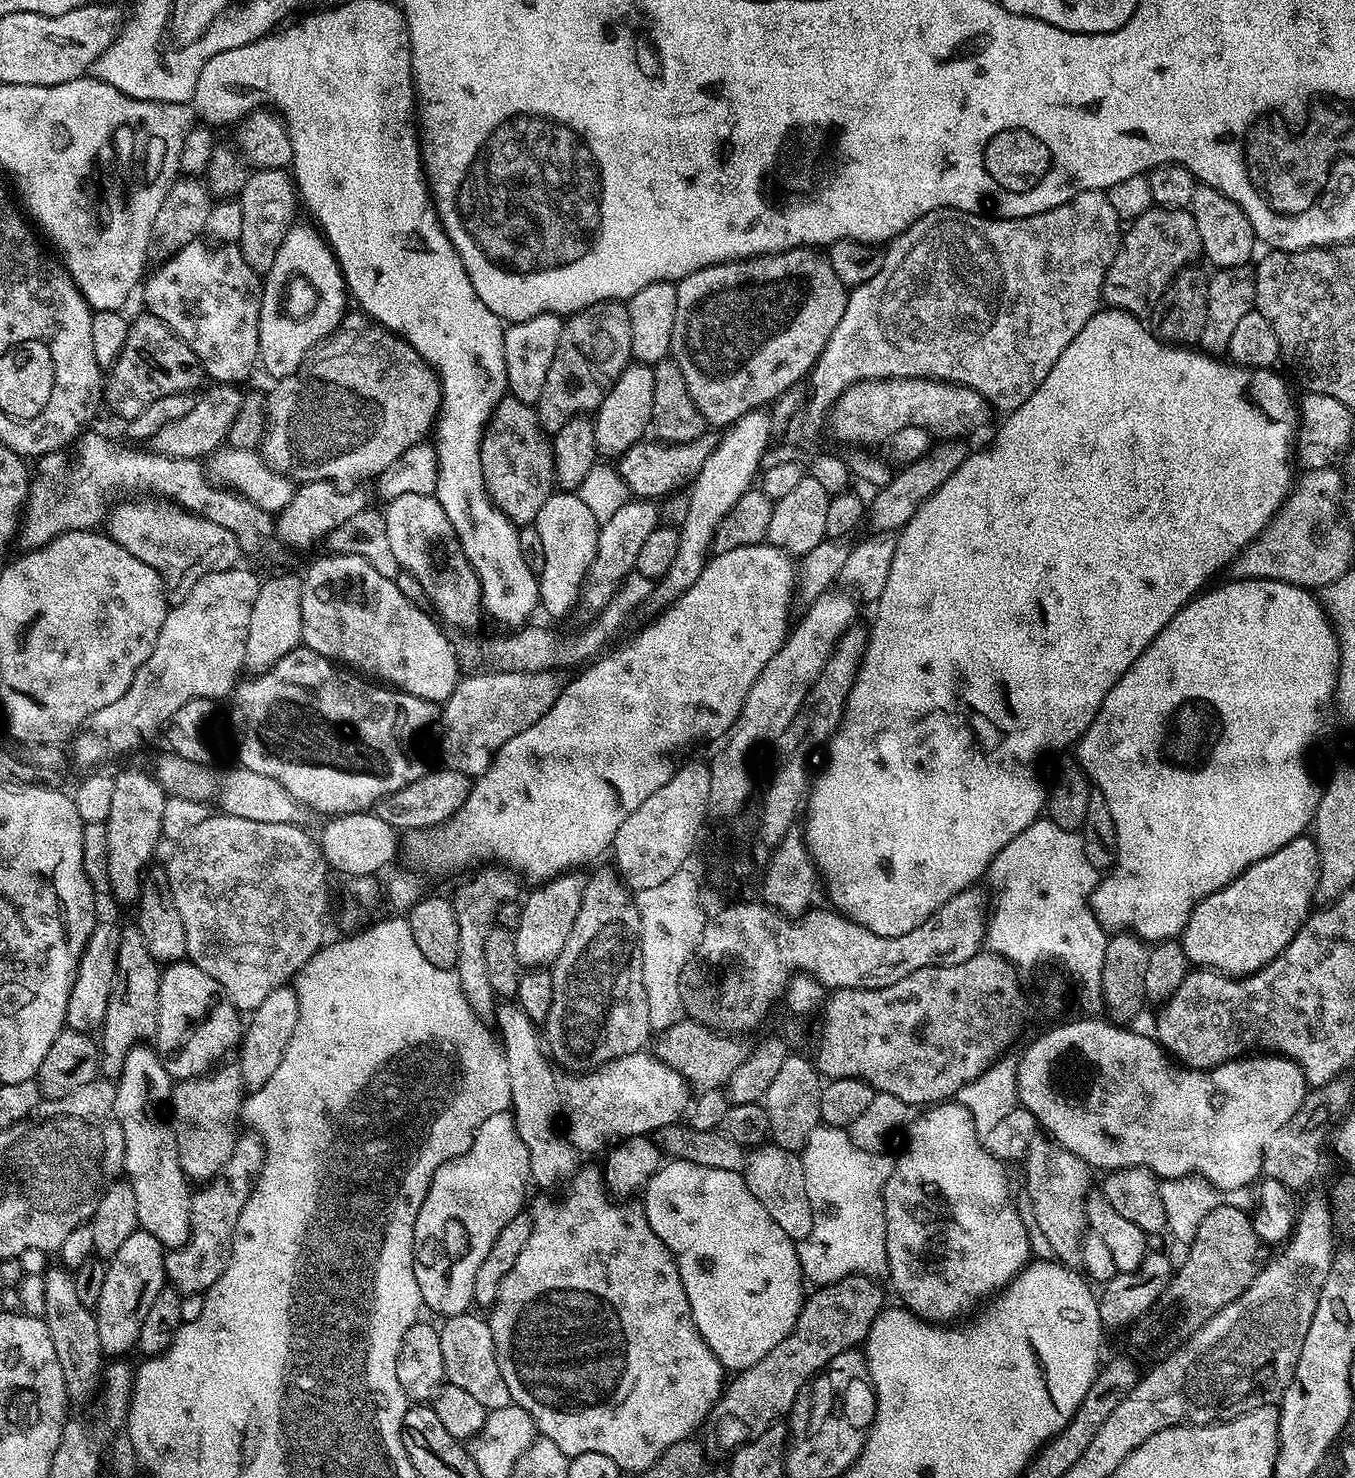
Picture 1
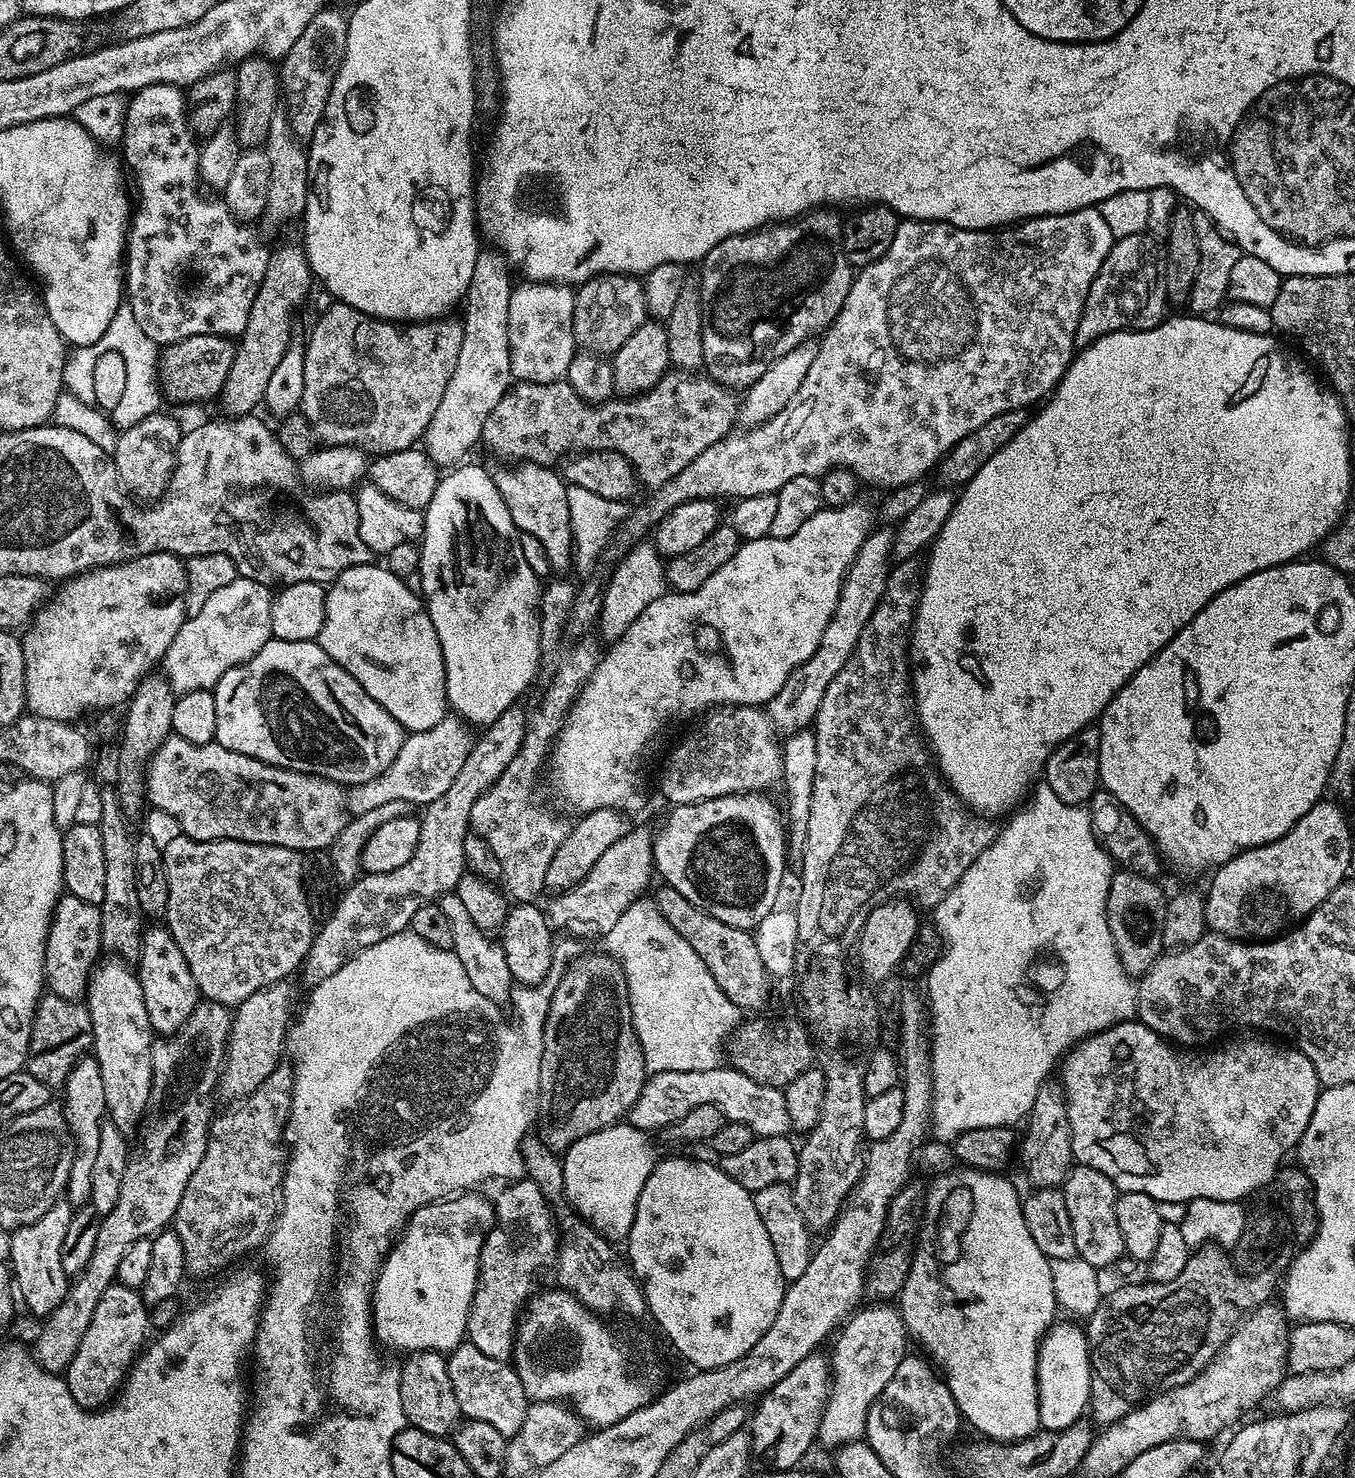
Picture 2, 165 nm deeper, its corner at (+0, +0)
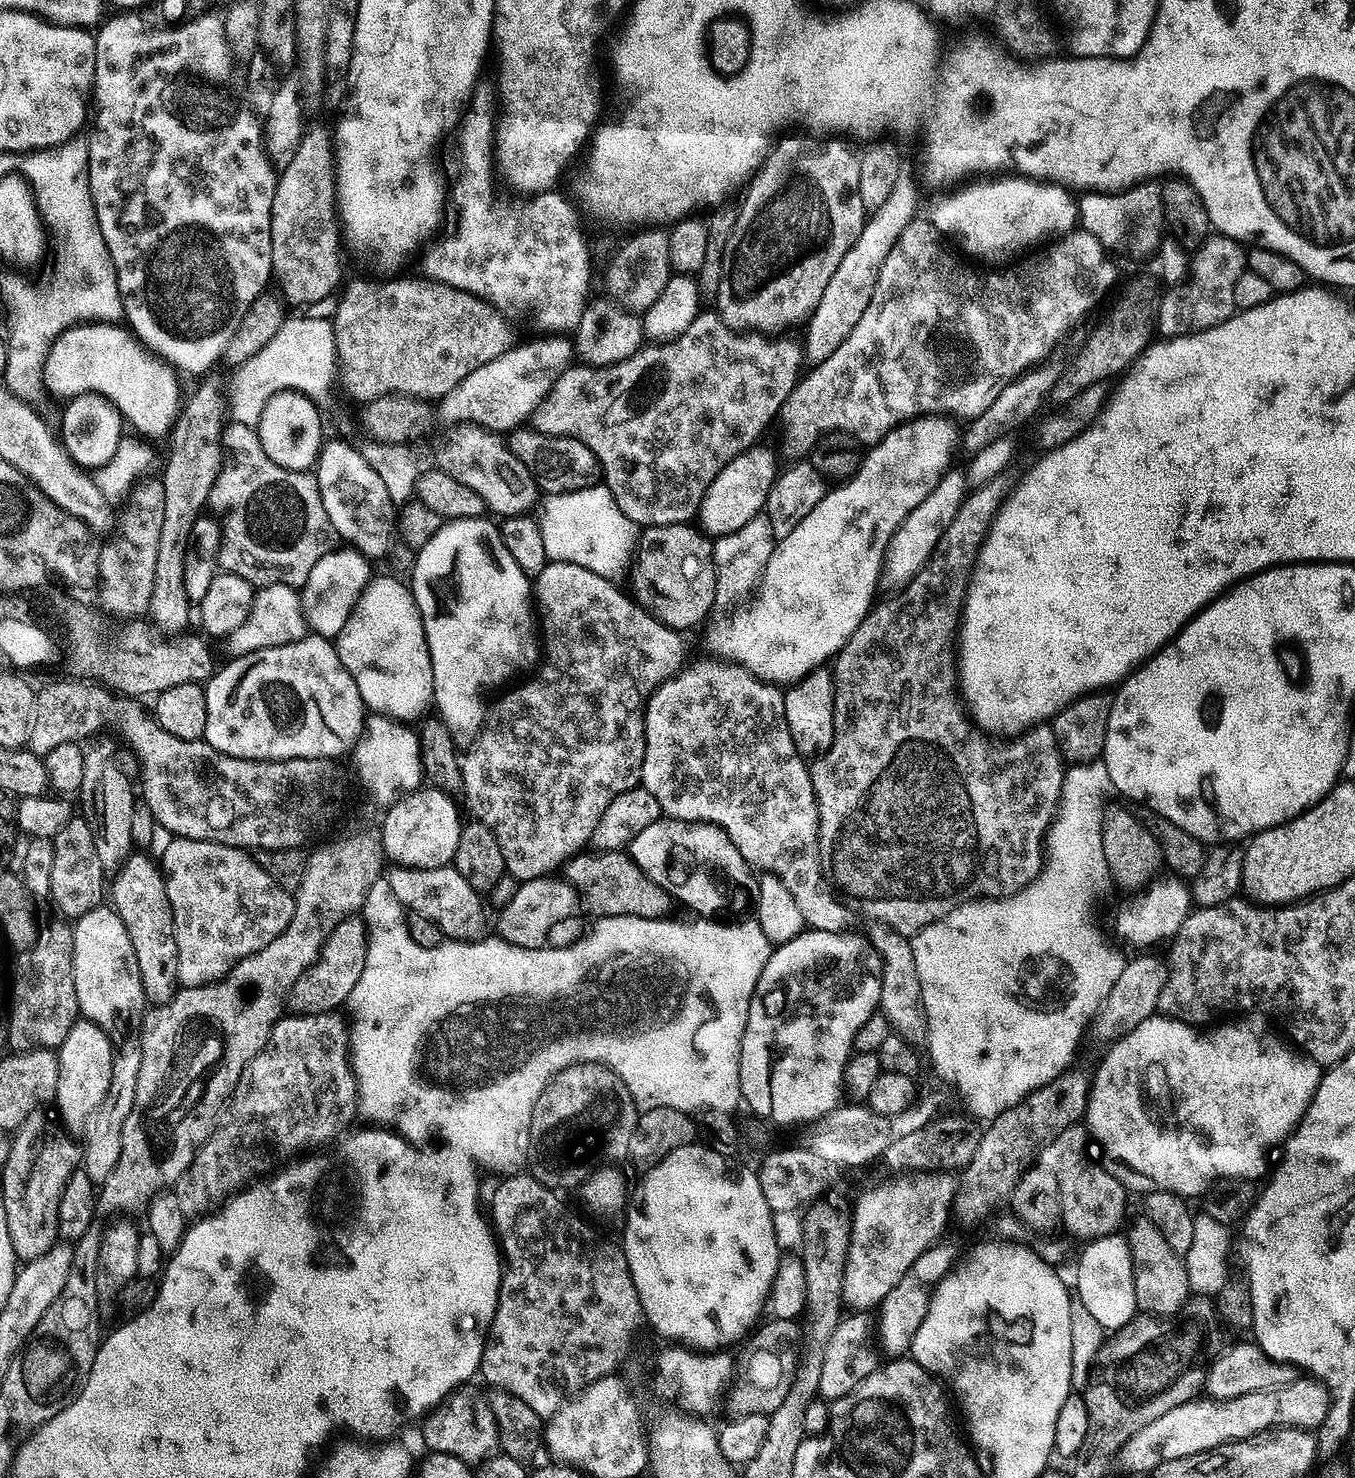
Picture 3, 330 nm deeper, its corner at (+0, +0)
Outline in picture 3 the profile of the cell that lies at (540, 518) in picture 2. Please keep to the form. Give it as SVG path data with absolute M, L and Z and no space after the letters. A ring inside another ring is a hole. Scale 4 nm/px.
M464 426L457 436L448 440L448 445L440 452L440 471L458 478L462 486L470 486L478 498L482 498L485 509L497 517L523 516L537 507L538 489L532 471L524 465L507 446L505 437L487 428Z

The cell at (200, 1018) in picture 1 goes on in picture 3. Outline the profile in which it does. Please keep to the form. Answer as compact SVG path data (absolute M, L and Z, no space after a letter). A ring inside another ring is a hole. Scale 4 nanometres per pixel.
M133 854L123 868L113 877L110 886L110 904L122 918L122 926L126 926L126 934L130 934L130 943L134 946L134 954L138 957L138 974L142 974L142 990L144 999L155 1006L170 1002L178 991L178 942L174 938L174 914L170 910L170 898L166 898L166 882L164 873L157 861L148 854Z

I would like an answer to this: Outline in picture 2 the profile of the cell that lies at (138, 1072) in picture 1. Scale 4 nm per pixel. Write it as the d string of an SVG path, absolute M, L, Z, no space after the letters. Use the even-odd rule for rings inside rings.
M105 959L97 963L88 980L86 1007L94 1026L91 1051L98 1062L98 1070L102 1070L107 1115L120 1132L132 1134L139 1129L144 1111L148 1108L152 1085L150 1050L154 1033L150 1026L150 1014L146 1014L146 998L142 998L139 975L133 969L131 972L128 969L131 967L123 959L112 959L116 960Z

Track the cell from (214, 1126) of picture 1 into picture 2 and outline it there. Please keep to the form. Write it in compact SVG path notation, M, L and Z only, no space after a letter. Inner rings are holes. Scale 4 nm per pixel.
M289 981L271 984L255 991L235 1007L218 1085L219 1095L226 1097L226 1100L248 1096L279 1067L280 1052L283 1053L287 1031L296 1008L290 985Z

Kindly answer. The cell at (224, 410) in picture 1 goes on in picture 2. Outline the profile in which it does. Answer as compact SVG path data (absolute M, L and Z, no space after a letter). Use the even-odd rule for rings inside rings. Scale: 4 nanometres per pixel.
M299 243L280 244L269 251L262 286L258 286L254 294L250 318L246 318L246 326L235 341L234 360L230 362L229 373L218 395L218 402L227 415L246 416L255 413L256 407L261 407L270 374L290 346L291 340L288 339L292 336L292 315L300 303L304 304L309 299L313 288L312 267L308 265Z

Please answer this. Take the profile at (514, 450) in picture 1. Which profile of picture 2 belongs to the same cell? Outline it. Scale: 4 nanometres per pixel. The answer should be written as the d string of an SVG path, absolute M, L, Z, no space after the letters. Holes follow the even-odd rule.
M669 370L653 388L627 398L605 400L603 404L586 404L567 379L545 384L516 382L486 414L480 440L505 456L505 461L545 466L563 461L569 453L609 448L625 456L636 471L637 481L651 490L670 482L706 446L714 446L714 442L729 435L737 423L737 393L711 376L700 374L696 370Z

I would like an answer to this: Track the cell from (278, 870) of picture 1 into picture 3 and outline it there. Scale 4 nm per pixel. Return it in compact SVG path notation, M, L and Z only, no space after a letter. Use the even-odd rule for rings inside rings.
M184 837L175 838L167 847L162 857L162 871L166 882L166 898L170 898L170 910L174 914L174 938L178 942L178 978L183 987L193 988L224 979L239 960L270 946L270 942L274 942L274 938L278 938L278 934L282 934L282 930L286 930L286 926L290 926L290 918L294 914L294 906L296 905L293 893L283 889L268 872L267 867L261 861L259 864L252 856L256 857L251 851L242 848L222 845L214 841L196 841Z

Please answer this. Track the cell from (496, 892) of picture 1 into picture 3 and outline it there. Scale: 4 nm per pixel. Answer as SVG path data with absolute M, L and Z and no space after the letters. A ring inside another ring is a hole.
M554 560L548 563L534 578L534 604L538 609L538 628L542 633L542 663L535 669L536 677L525 684L517 686L513 692L505 691L500 704L493 703L487 713L484 727L479 736L471 743L470 748L476 756L464 756L460 761L462 778L464 779L463 798L468 799L468 808L475 819L485 824L498 838L498 846L502 850L504 871L516 882L533 880L539 876L547 876L563 869L565 863L581 850L589 847L594 826L598 826L598 818L606 814L606 806L614 802L618 794L637 787L640 784L640 771L644 757L644 709L653 692L674 676L680 669L684 656L685 638L679 631L668 627L657 619L643 604L637 602L627 591L619 592L617 585L611 580L594 574L594 570L586 570L586 566L574 566L570 562ZM500 756L516 756L512 764Z

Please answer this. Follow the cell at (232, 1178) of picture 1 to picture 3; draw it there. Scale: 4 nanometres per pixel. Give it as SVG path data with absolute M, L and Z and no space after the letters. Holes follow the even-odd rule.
M335 1011L288 1014L277 1020L264 1049L248 1063L246 1070L242 1070L216 1129L196 1151L190 1166L174 1186L185 1217L200 1218L211 1213L249 1182L255 1181L259 1172L271 1173L279 1160L295 1152L308 1154L323 1149L320 1148L323 1144L330 1143L352 1119L357 1119L356 1076L350 1063L350 1028L345 1017L338 1015Z

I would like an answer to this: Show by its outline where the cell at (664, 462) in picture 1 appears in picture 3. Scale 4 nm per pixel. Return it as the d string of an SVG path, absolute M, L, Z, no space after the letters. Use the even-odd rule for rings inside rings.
M521 426L507 437L506 443L509 450L532 471L532 477L541 493L555 494L591 488L601 479L600 461L590 446L572 436L551 436L542 434L531 426Z

